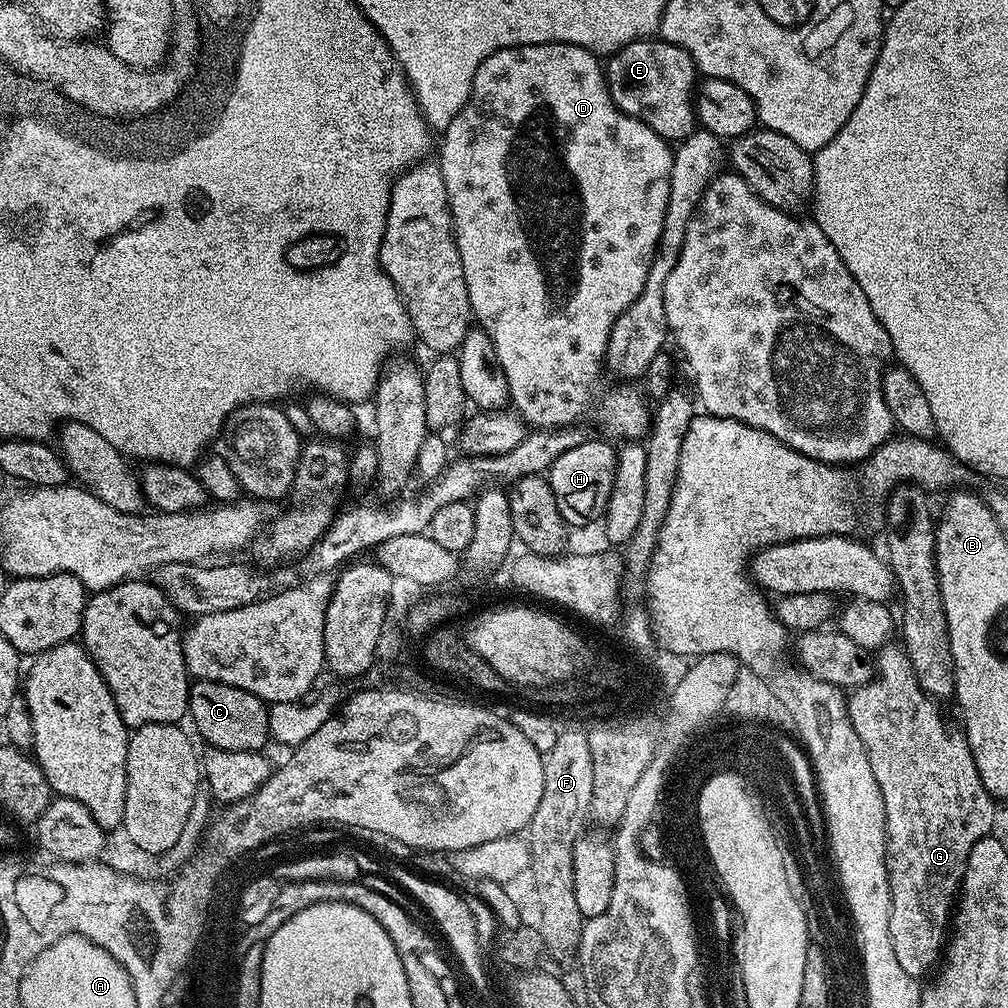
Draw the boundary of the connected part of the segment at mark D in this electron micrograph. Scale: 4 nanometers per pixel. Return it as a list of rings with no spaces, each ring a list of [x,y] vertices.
[[[519,44],[517,48],[507,48],[506,50],[498,50],[494,54],[490,54],[490,58],[483,60],[474,74],[472,93],[466,102],[466,106],[458,114],[458,118],[454,118],[454,122],[450,122],[450,126],[443,129],[442,136],[444,136],[444,141],[441,144],[439,141],[438,144],[438,152],[440,148],[438,163],[442,178],[446,182],[448,205],[452,210],[452,230],[456,233],[458,254],[462,258],[462,270],[464,271],[466,286],[470,294],[472,315],[475,323],[479,327],[486,329],[490,334],[490,342],[494,342],[494,350],[498,354],[498,362],[502,362],[502,370],[506,370],[506,382],[510,386],[510,394],[512,395],[511,407],[519,412],[521,418],[536,430],[551,430],[553,428],[566,428],[575,425],[577,422],[583,421],[580,419],[583,418],[584,411],[587,410],[588,403],[592,400],[592,391],[595,390],[596,383],[600,380],[600,371],[602,373],[605,371],[604,355],[608,350],[608,335],[614,326],[614,322],[627,310],[630,302],[634,302],[634,298],[638,298],[638,294],[642,294],[642,286],[646,286],[646,274],[650,270],[654,252],[658,246],[658,240],[664,229],[666,202],[670,198],[670,166],[672,165],[673,149],[670,147],[669,141],[662,139],[654,130],[650,130],[648,124],[644,124],[638,118],[626,115],[616,105],[608,89],[608,81],[604,79],[604,68],[596,53],[573,44]]]

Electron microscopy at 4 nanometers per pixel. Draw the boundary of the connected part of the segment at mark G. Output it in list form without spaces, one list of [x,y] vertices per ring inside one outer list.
[[[892,642],[879,649],[874,660],[874,672],[875,675],[870,682],[866,682],[860,688],[855,689],[847,697],[848,717],[854,726],[854,734],[858,734],[858,738],[862,738],[862,746],[866,746],[866,758],[870,758],[870,770],[874,770],[874,778],[878,778],[878,790],[882,790],[882,802],[886,810],[888,845],[884,857],[886,858],[888,881],[890,882],[890,946],[894,946],[894,958],[898,958],[902,970],[906,970],[906,974],[920,978],[923,977],[923,972],[930,971],[929,973],[931,973],[941,959],[946,941],[950,936],[950,921],[954,916],[954,905],[960,895],[960,886],[964,882],[966,862],[970,858],[970,850],[974,850],[974,842],[978,842],[995,829],[992,827],[996,824],[997,801],[982,784],[982,778],[978,774],[978,766],[974,764],[974,754],[970,750],[963,731],[959,727],[951,728],[944,721],[944,716],[940,713],[941,705],[933,697],[924,693],[914,674],[914,666],[910,664],[910,658],[899,643]]]

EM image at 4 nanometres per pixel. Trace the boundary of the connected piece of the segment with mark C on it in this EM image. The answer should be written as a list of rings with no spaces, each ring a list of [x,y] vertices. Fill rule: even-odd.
[[[196,680],[195,683],[189,687],[188,690],[188,716],[190,717],[190,721],[192,720],[192,724],[196,727],[195,735],[205,741],[203,742],[205,745],[221,748],[222,750],[242,750],[243,752],[259,752],[265,746],[264,743],[269,743],[270,737],[268,735],[268,710],[269,705],[265,703],[265,701],[259,700],[254,694],[250,694],[246,690],[238,690],[238,686],[226,686],[222,682],[210,682],[209,680]]]

